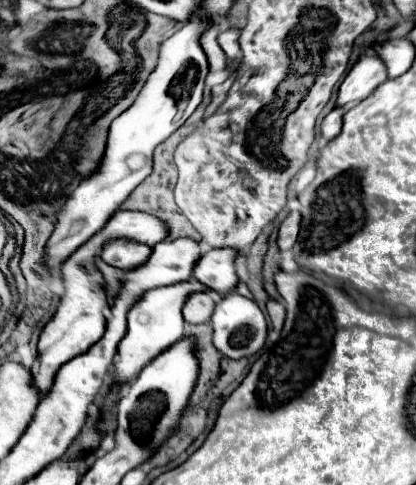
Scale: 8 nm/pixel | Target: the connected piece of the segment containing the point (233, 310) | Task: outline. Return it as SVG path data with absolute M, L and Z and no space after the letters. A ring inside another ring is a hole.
M230 292L228 296L224 296L218 304L216 310L212 314L212 328L214 328L214 346L228 358L242 358L242 356L252 356L256 354L266 340L266 318L262 314L262 310L258 308L258 304L250 298L244 298L236 292Z

